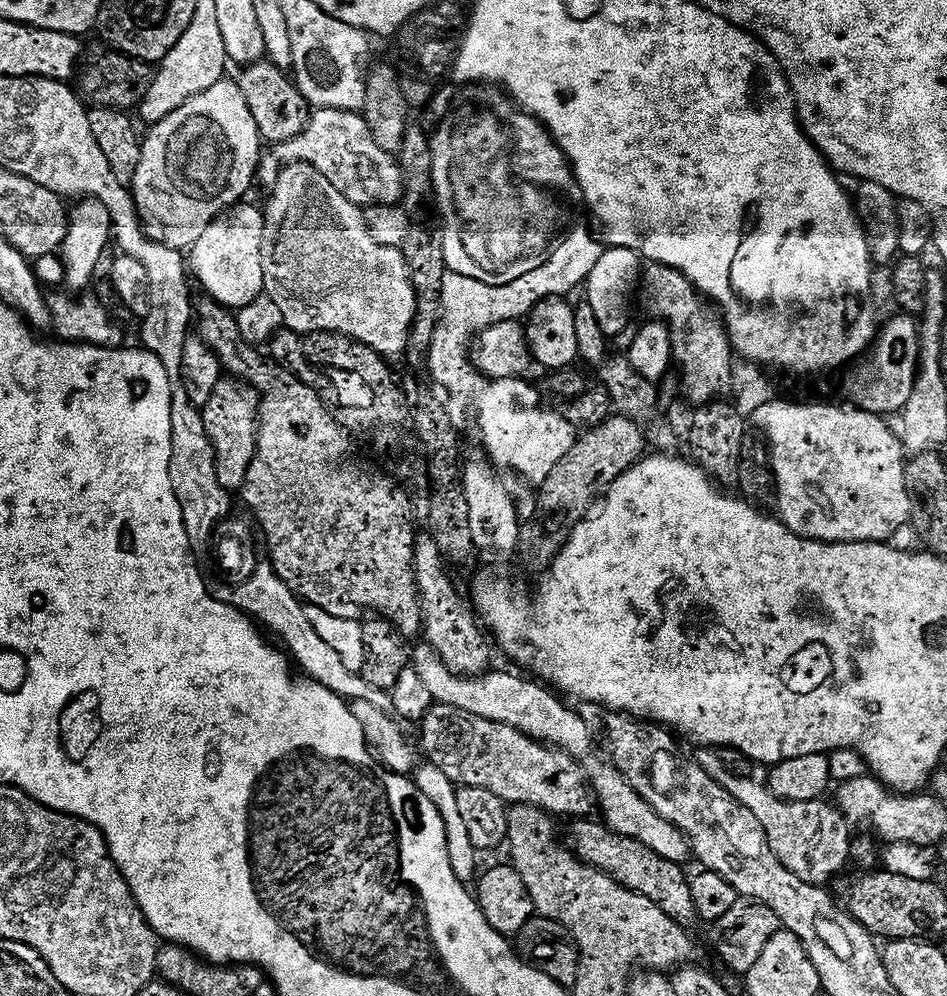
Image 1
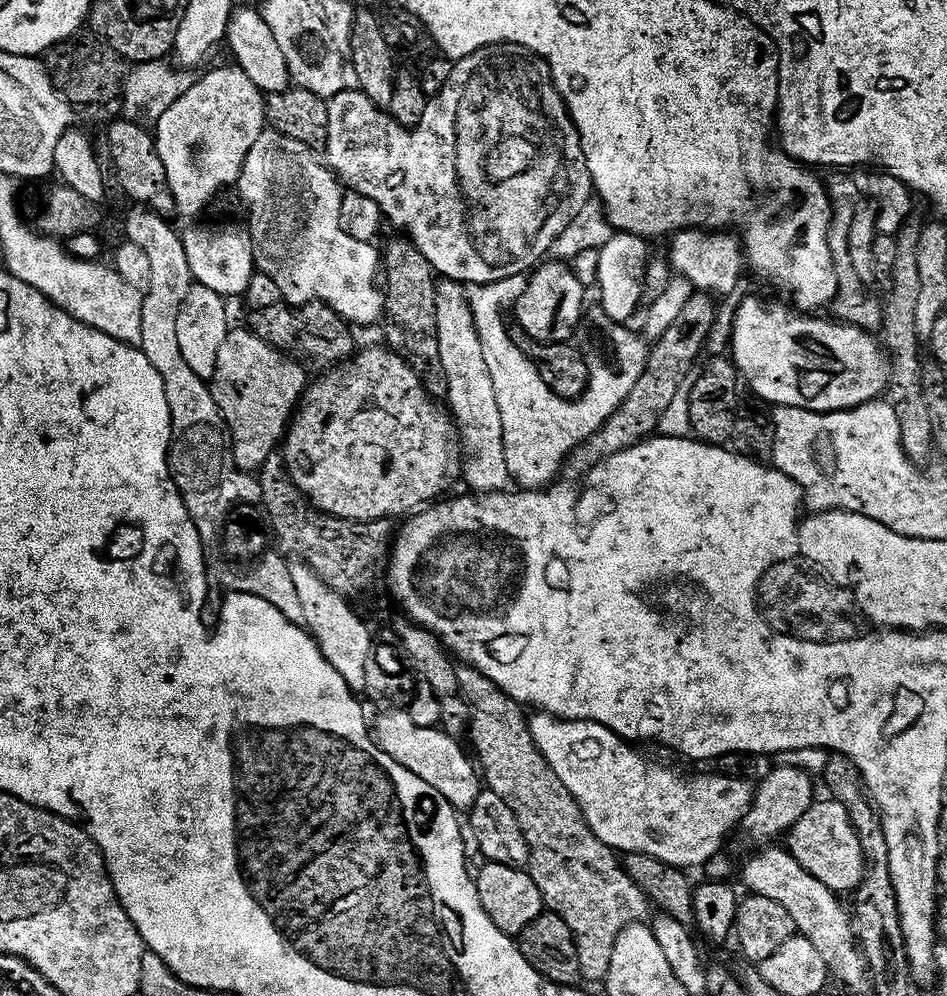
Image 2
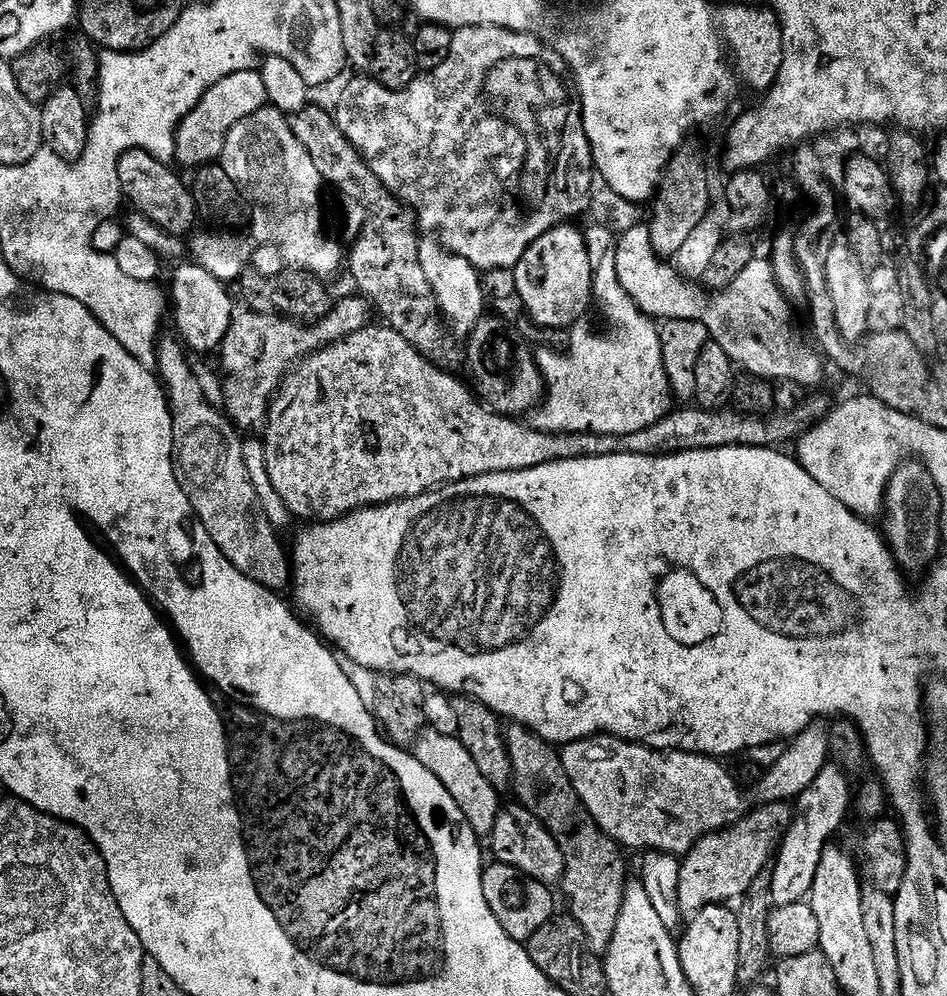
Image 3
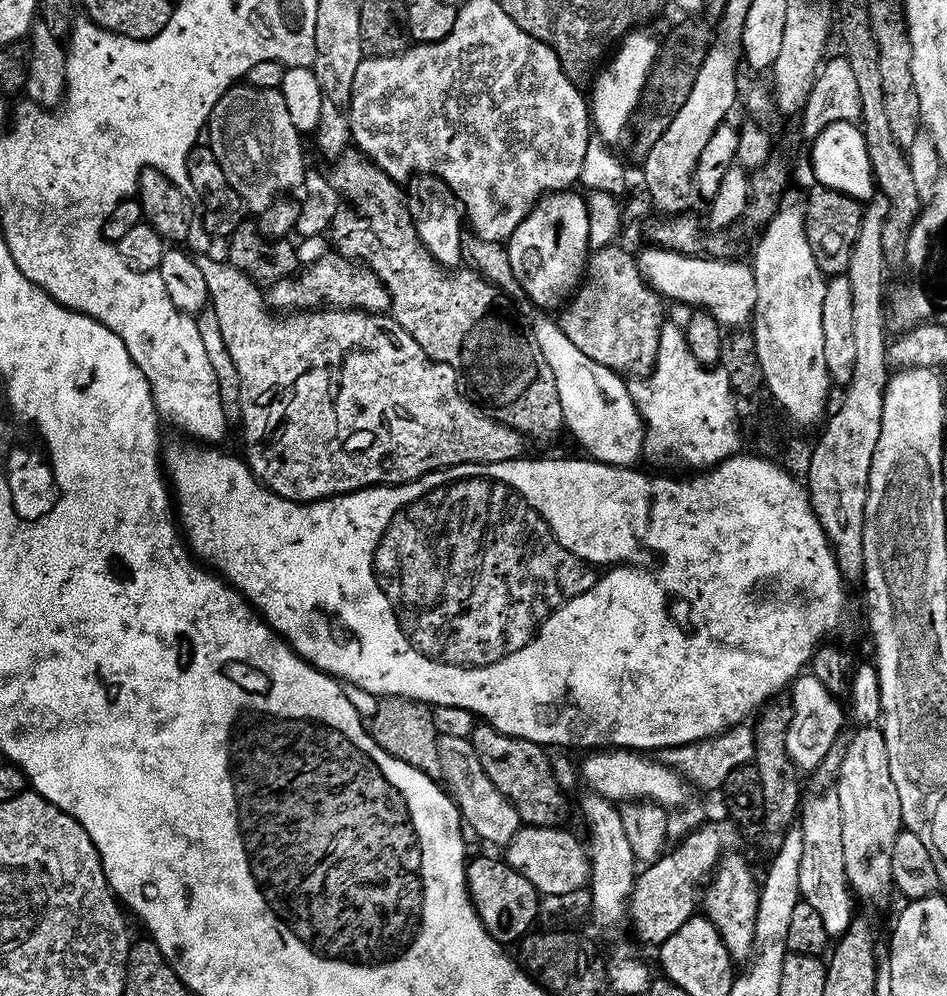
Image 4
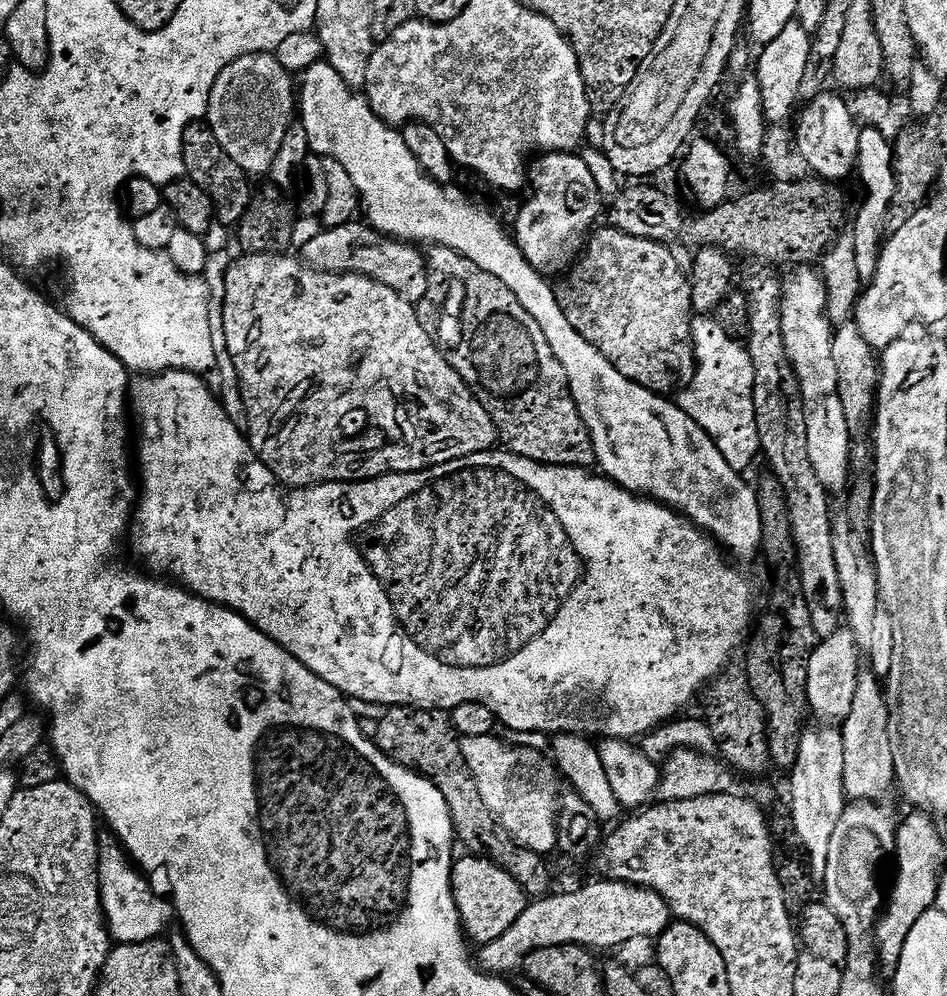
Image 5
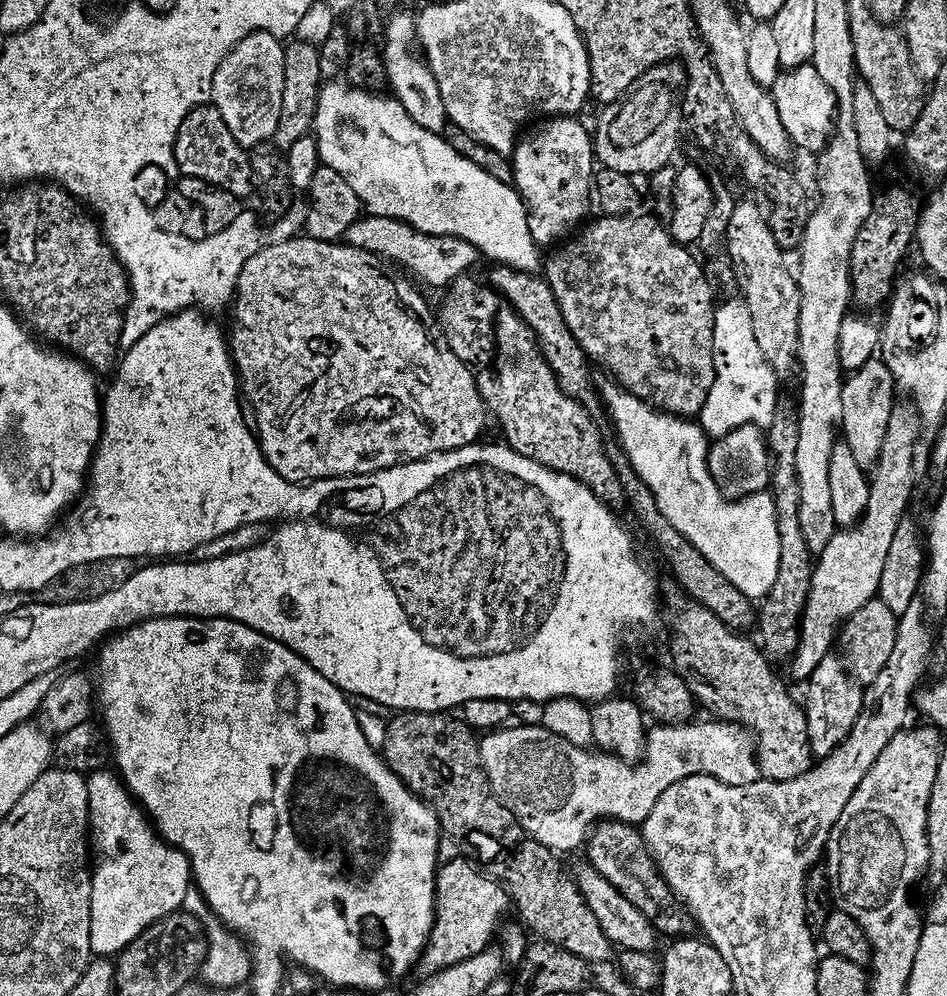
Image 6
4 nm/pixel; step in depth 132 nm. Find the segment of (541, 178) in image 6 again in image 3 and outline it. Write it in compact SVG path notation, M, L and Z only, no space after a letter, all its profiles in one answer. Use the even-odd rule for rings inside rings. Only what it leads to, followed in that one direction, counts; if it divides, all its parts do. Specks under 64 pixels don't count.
M572 222L560 224L557 228L542 234L542 238L531 244L526 254L522 254L522 258L516 261L514 269L516 286L524 303L524 311L532 323L542 329L571 329L573 324L589 315L588 307L592 308L594 304L592 293L594 261L588 253L584 232L580 228L576 229L574 224Z

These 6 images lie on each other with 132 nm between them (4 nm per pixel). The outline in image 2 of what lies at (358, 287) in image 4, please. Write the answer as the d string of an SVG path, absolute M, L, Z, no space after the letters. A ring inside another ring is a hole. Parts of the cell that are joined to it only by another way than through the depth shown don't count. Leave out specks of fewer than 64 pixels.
M233 327L229 331L218 352L217 370L210 387L232 436L234 462L243 472L259 473L264 463L277 455L290 421L310 387L307 371L300 360L262 342L247 327Z

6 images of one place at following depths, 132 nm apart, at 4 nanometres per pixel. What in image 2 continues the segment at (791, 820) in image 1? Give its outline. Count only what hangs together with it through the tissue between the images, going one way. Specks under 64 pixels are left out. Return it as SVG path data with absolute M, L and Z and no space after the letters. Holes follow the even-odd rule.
M828 798L813 803L812 808L806 812L794 825L789 833L787 833L786 843L787 849L800 865L803 866L808 873L813 874L814 878L818 878L823 885L837 894L855 893L860 887L866 874L866 858L863 855L862 844L856 834L856 830L848 816L848 812L842 804Z

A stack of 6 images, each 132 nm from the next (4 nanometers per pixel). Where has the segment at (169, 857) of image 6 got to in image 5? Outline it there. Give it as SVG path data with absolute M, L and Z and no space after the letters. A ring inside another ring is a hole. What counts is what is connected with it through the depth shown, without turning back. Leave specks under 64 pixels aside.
M111 843L100 844L100 901L109 937L116 944L137 944L163 937L169 931L168 923L174 920L171 903L165 897L163 900L156 896L155 890L148 885L149 877L128 859L117 843Z

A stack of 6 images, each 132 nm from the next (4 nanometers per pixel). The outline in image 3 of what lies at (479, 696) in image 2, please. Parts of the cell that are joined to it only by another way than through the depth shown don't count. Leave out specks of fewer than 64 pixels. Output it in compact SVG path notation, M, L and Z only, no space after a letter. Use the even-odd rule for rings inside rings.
M514 723L507 725L504 745L508 747L512 763L510 788L516 791L515 799L525 808L534 809L564 855L562 885L564 896L568 899L567 911L576 919L578 926L582 926L582 934L586 934L592 953L603 957L612 941L622 908L626 883L625 853L621 845L610 839L594 822L566 774L561 753L553 745L529 728Z

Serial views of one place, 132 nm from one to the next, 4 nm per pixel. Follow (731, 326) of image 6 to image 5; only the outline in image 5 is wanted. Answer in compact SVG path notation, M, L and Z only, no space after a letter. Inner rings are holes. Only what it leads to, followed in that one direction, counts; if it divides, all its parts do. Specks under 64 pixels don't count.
M702 314L692 319L692 345L698 367L679 393L680 409L706 430L714 446L722 450L722 458L730 462L735 472L747 473L747 468L762 452L755 421L754 366L748 349L741 341L732 340L714 318Z

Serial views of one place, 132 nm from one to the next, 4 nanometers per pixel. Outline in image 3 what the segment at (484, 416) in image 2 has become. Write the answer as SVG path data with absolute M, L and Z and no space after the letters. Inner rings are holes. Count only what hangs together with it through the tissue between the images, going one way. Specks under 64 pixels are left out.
M434 240L426 243L423 241L419 245L419 265L422 266L422 272L430 284L447 329L451 333L453 331L461 340L467 339L486 312L479 269Z

